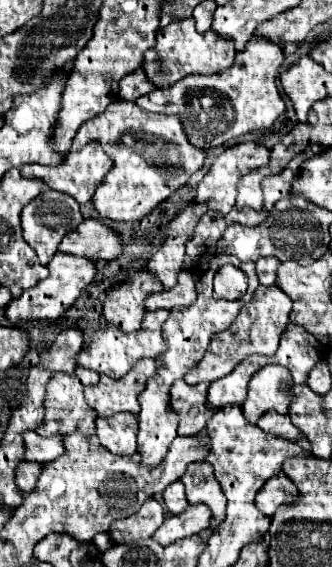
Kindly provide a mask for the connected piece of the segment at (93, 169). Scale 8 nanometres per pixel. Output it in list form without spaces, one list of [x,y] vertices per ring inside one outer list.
[[[90,141],[86,147],[82,147],[82,151],[70,151],[68,157],[64,159],[64,163],[56,165],[56,167],[48,167],[48,165],[30,165],[28,175],[30,177],[38,177],[42,179],[50,189],[54,191],[62,191],[66,195],[72,195],[78,203],[86,203],[92,199],[94,191],[100,187],[102,179],[108,175],[108,171],[114,167],[114,161],[104,153],[102,145],[98,141]]]

